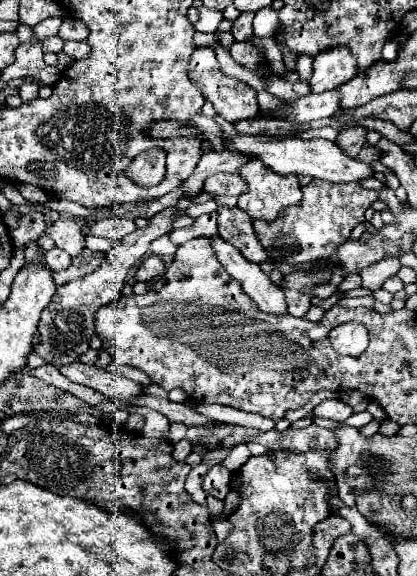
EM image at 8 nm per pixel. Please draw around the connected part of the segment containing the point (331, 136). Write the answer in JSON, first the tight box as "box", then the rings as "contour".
{"box":[303,127,337,141],"contour":[[[325,127],[325,129],[315,129],[315,131],[305,131],[303,137],[305,137],[305,139],[311,139],[311,137],[325,137],[327,141],[335,141],[337,131],[331,129],[331,127]]]}

